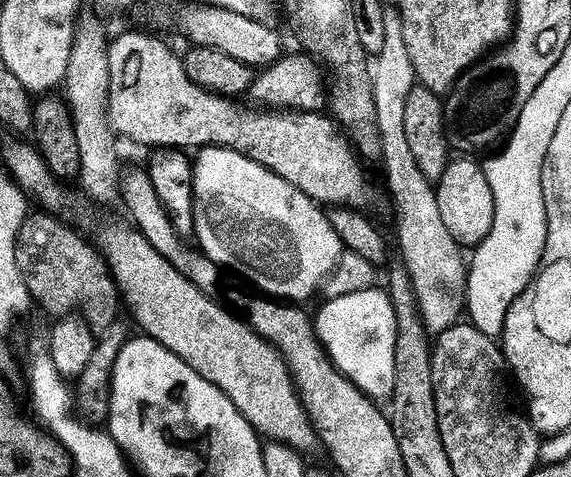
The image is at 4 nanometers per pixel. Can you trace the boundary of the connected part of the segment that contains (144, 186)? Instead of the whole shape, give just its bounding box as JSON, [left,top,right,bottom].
[119,170,222,297]

